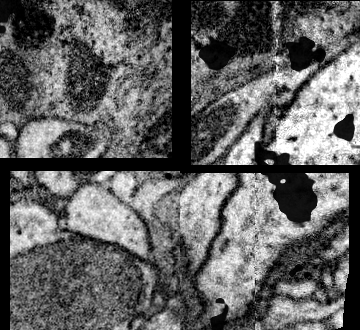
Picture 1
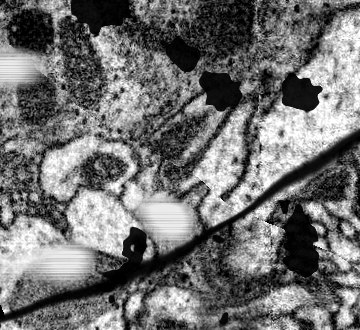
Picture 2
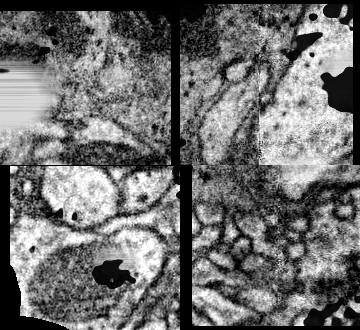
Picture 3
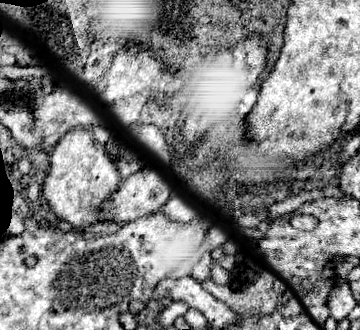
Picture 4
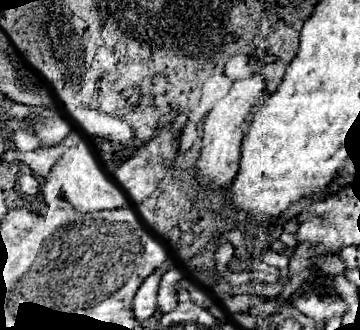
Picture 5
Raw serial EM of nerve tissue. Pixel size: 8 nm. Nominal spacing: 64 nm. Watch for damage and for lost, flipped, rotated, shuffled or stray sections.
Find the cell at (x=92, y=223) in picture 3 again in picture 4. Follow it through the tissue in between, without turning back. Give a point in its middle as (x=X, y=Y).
(x=79, y=183)

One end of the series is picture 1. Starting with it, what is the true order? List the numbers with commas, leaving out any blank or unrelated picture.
1, 2, 5, 3, 4

